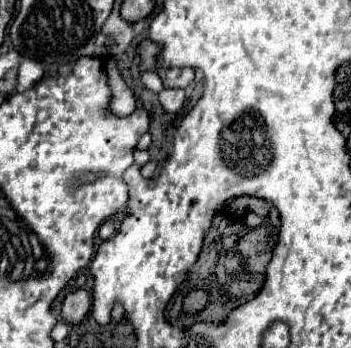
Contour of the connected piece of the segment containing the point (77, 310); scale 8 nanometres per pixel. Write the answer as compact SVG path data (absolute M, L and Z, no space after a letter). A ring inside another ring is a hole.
M81 288L65 296L61 304L61 318L69 324L79 324L93 306L93 296L89 290Z

